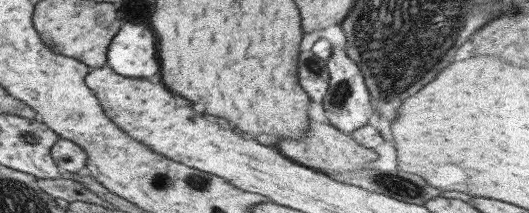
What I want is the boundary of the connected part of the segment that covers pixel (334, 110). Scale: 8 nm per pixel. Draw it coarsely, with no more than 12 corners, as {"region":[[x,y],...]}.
{"region":[[333,47],[322,99],[329,124],[344,133],[375,112],[363,72]]}

